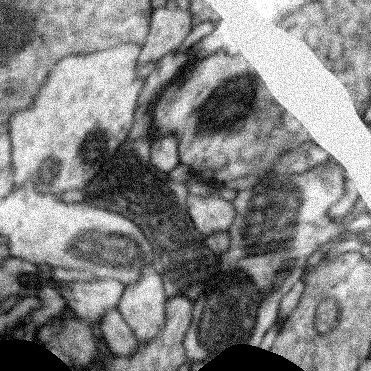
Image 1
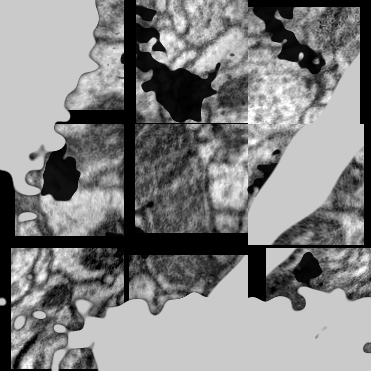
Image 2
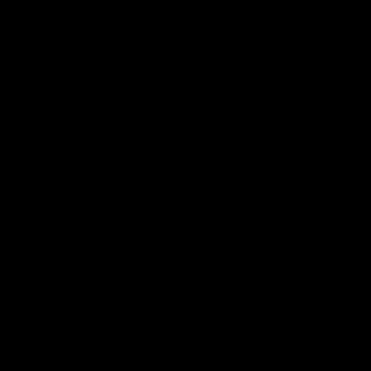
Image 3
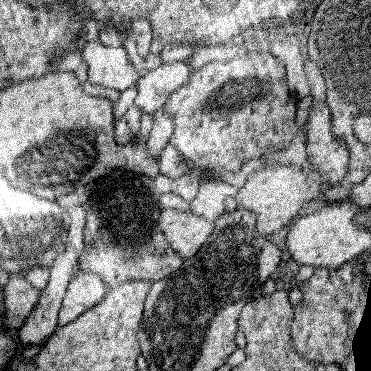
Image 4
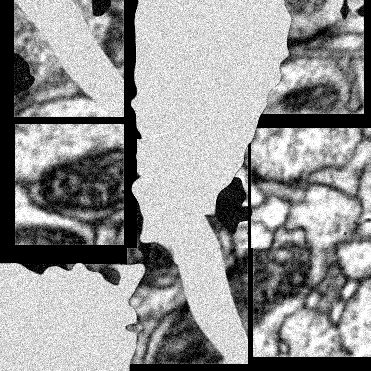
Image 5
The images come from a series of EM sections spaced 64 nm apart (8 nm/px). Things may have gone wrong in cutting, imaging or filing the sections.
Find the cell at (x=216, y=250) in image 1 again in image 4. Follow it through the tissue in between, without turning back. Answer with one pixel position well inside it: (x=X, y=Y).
(x=152, y=261)

